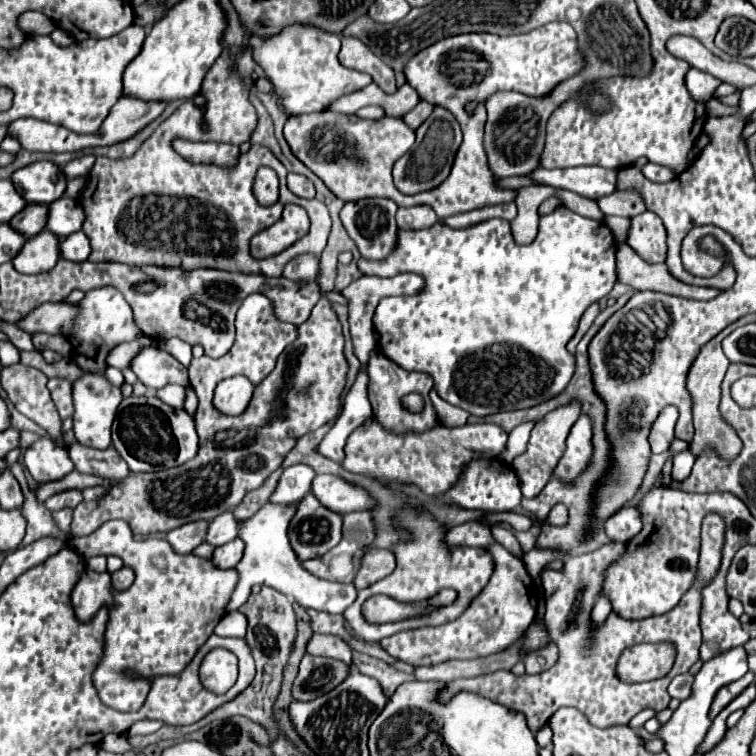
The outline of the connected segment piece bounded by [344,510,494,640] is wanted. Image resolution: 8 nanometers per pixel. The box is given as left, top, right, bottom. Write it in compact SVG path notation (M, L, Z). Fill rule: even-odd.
M404 510L398 514L398 524L410 532L410 538L394 546L396 554L396 570L378 580L376 584L364 588L358 592L356 602L344 612L348 624L354 628L354 632L364 640L382 640L384 636L408 630L408 628L420 628L420 626L440 626L450 620L456 620L460 612L470 604L470 600L480 594L480 590L488 584L492 572L494 572L494 560L488 550L482 548L446 548L442 544L442 524L438 524L430 514L418 514L414 510ZM444 588L458 590L458 600L452 606L436 608L428 614L406 618L400 622L388 622L388 624L370 624L366 622L362 614L362 606L370 596L386 594L392 596L398 602L422 602L430 596L436 596Z

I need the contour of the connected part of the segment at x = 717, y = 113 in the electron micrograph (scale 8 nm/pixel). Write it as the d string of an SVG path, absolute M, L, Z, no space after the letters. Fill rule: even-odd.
M712 98L708 104L706 104L706 110L708 110L708 116L714 116L714 118L726 118L730 114L738 114L736 106L726 106L722 104L720 100Z

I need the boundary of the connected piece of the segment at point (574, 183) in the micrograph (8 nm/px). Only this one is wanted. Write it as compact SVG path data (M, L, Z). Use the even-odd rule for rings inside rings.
M578 166L578 168L564 168L564 170L540 168L532 172L532 178L542 184L572 190L586 198L598 200L616 190L616 174L618 174L616 170L608 170L600 166Z

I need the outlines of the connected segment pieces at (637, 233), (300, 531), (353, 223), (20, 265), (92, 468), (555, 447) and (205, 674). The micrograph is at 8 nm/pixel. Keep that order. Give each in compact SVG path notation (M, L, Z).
M646 210L630 218L630 236L626 236L628 246L649 263L665 262L667 255L667 235L662 220Z
M308 494L288 528L290 542L298 558L310 560L332 550L342 538L342 516L322 506L314 494Z
M364 198L364 200L344 204L344 208L340 210L342 226L346 228L348 236L356 242L356 246L364 258L382 260L394 250L396 232L398 232L396 220L394 220L396 210L398 210L398 206L388 198Z
M42 230L30 238L20 254L12 260L14 268L20 274L42 274L50 272L60 260L60 238L50 230Z
M76 442L68 448L68 454L82 474L102 476L106 480L122 480L130 474L128 464L112 446L106 450L96 450Z
M570 402L568 406L562 406L562 408L546 414L540 422L534 424L532 434L530 434L530 442L528 442L528 450L512 460L512 468L516 470L516 474L520 478L524 498L538 496L542 492L542 488L550 482L552 472L554 472L558 460L562 458L562 452L566 450L566 436L568 436L572 424L578 420L578 416L580 416L580 404Z
M214 648L206 654L200 666L200 680L214 694L224 694L238 676L238 660L224 648Z

